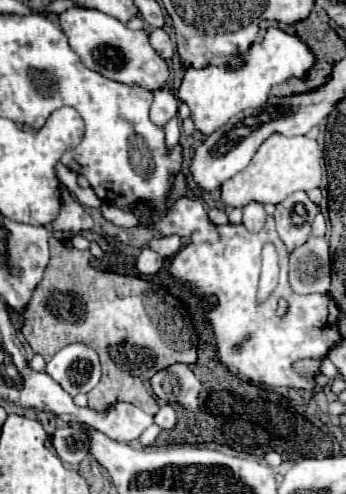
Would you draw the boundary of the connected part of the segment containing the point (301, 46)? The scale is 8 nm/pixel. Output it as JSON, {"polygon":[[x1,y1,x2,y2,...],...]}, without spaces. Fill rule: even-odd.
{"polygon":[[269,27,261,43,253,43,247,49,241,65,207,65,203,69,187,67,177,95,183,103,189,105,195,129,203,135,211,135,243,109,265,105,273,85,281,85,289,77,307,79,315,63,317,57,305,41,301,41,297,35,281,31,279,27]]}

